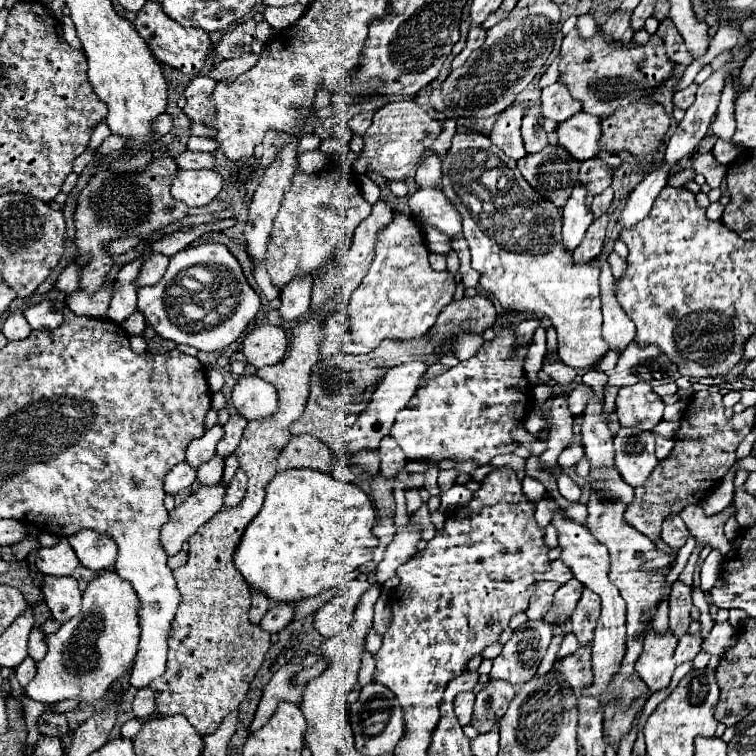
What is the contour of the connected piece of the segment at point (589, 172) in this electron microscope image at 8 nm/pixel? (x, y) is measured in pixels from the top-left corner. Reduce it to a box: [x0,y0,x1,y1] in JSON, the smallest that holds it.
[579,157,613,195]

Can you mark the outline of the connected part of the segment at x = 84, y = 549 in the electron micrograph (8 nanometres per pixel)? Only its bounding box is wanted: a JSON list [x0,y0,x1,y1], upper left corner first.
[67,529,117,571]

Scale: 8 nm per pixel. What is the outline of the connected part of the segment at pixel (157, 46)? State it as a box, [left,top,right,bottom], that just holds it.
[135,1,211,75]

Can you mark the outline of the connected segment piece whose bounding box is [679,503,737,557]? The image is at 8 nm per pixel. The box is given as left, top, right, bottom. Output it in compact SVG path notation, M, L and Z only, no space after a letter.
M699 503L689 505L689 507L683 509L679 515L681 515L681 519L683 519L685 525L687 525L687 529L693 533L693 537L695 537L697 541L701 541L703 545L709 543L709 545L713 545L715 549L718 549L722 557L727 556L727 553L731 550L731 543L723 537L723 525L725 525L725 521L727 521L729 517L737 515L735 503L727 505L723 511L711 515L711 517L707 517L707 515L703 513L703 509L701 509Z

